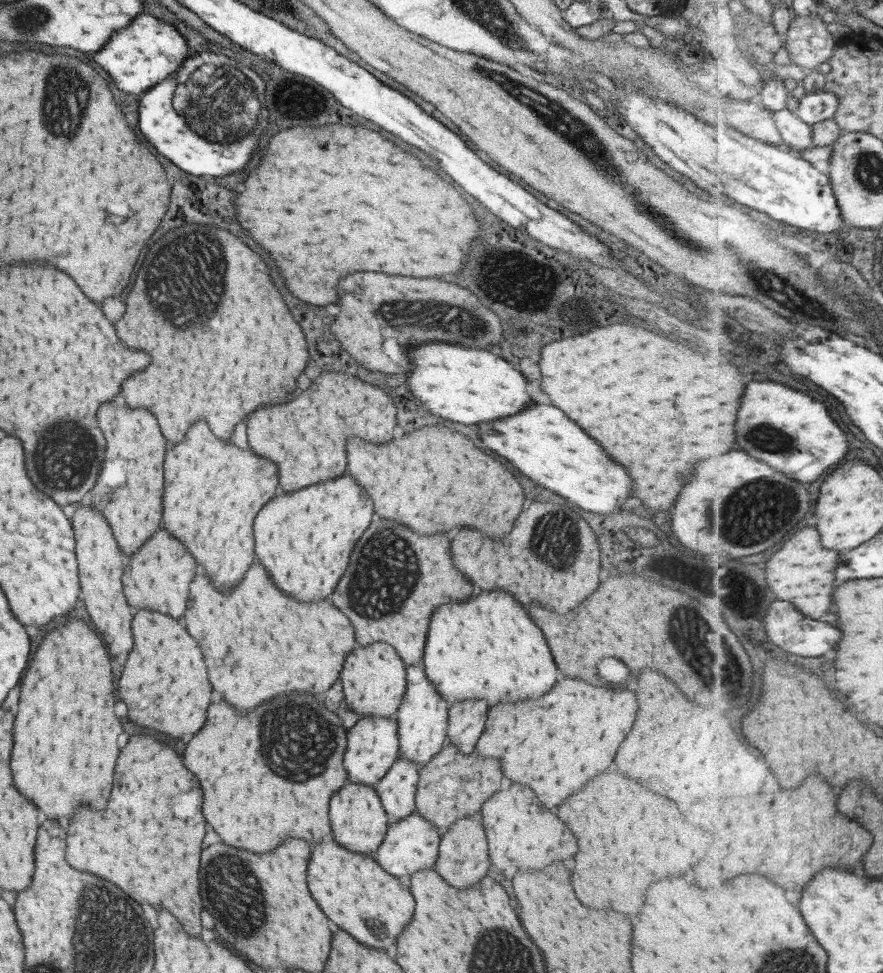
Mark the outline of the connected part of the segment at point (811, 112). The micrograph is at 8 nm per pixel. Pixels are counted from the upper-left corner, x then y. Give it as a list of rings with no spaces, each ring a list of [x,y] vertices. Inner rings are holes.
[[[822,90],[807,93],[801,99],[800,107],[796,111],[799,118],[814,126],[826,120],[835,119],[838,110],[842,108],[842,96],[836,91]]]

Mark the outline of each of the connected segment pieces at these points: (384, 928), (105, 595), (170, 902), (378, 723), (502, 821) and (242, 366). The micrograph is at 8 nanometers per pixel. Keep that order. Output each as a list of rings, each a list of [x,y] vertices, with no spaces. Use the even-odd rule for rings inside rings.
[[[322,840],[312,852],[308,864],[308,888],[320,910],[342,930],[366,942],[370,948],[388,950],[414,916],[414,898],[404,880],[392,878],[376,862],[373,855],[352,854],[336,842]]]
[[[78,508],[74,514],[72,522],[75,532],[75,553],[79,573],[80,590],[82,598],[88,610],[90,620],[102,634],[108,650],[112,656],[128,654],[132,650],[134,638],[132,638],[132,612],[124,598],[124,585],[122,584],[122,574],[124,574],[124,556],[112,536],[112,528],[104,520],[100,512],[94,512],[92,508]]]
[[[134,736],[130,744],[124,746],[116,762],[114,788],[108,808],[102,812],[80,808],[72,816],[66,860],[76,870],[96,874],[120,886],[140,904],[148,902],[154,908],[168,908],[190,936],[200,936],[202,902],[198,896],[198,868],[204,832],[206,822],[202,816],[202,788],[198,778],[194,778],[194,774],[182,764],[182,758],[166,744],[160,744],[150,736]],[[118,838],[126,838],[128,842],[118,844]]]
[[[371,714],[362,716],[358,722],[348,730],[347,749],[344,754],[344,768],[348,772],[349,781],[374,786],[386,776],[390,767],[399,756],[398,725],[396,717]]]
[[[512,784],[508,790],[500,790],[484,804],[482,816],[482,822],[486,822],[484,826],[492,864],[500,868],[508,880],[512,880],[518,868],[544,870],[552,862],[566,860],[578,852],[574,834],[562,824],[562,820],[558,820],[556,814],[548,812],[540,804],[530,788]]]
[[[188,224],[186,256],[184,226],[154,242],[142,262],[134,266],[134,288],[126,302],[126,316],[116,322],[118,336],[126,336],[130,348],[150,354],[152,364],[122,384],[122,396],[130,408],[148,408],[170,444],[182,442],[194,420],[206,420],[216,438],[230,440],[236,424],[262,404],[286,402],[308,364],[304,332],[272,284],[264,260],[220,228]]]

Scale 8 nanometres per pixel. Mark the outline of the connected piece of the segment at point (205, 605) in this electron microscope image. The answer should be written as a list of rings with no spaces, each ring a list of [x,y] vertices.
[[[252,564],[242,584],[232,592],[234,594],[224,596],[210,584],[208,576],[196,574],[194,582],[190,584],[192,598],[188,600],[184,616],[188,632],[196,638],[198,646],[204,652],[212,688],[220,692],[226,702],[230,702],[240,712],[248,712],[282,694],[326,692],[336,682],[346,657],[358,645],[350,620],[340,610],[336,610],[326,600],[300,604],[292,598],[286,598],[286,594],[272,584],[268,572],[260,564]]]

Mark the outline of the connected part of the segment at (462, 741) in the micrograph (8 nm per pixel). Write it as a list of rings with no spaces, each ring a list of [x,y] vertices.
[[[455,702],[448,712],[447,740],[464,754],[474,752],[476,740],[480,738],[486,722],[486,702]]]

